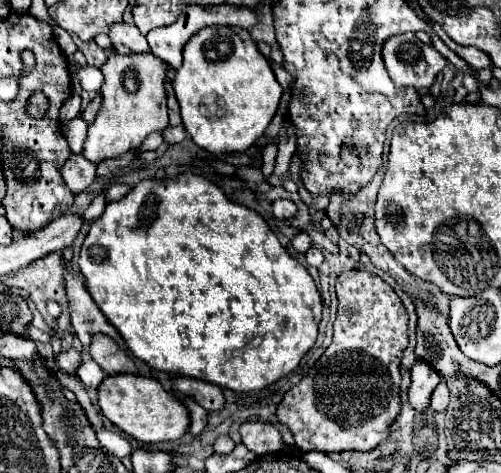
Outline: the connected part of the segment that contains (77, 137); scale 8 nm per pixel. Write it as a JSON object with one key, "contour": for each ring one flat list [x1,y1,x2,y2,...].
{"contour":[[76,116,64,126,64,138,68,140,68,146,72,152,80,152,84,146,84,134,86,134,86,120,82,116]]}

